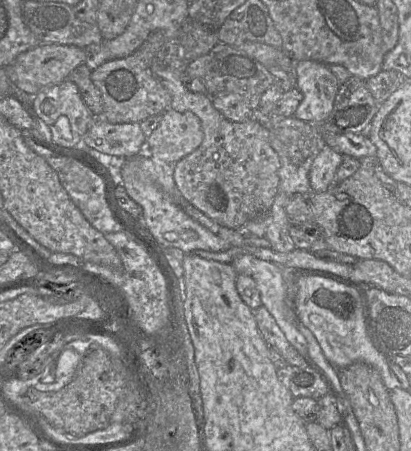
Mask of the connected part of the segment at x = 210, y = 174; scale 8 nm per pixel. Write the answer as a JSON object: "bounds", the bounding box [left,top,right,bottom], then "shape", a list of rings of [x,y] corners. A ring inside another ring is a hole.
{"bounds":[151,55,280,229],"shape":[[[156,55],[151,70],[171,96],[169,108],[181,113],[192,112],[200,120],[203,131],[201,145],[174,166],[174,181],[181,195],[206,216],[230,229],[236,229],[254,217],[267,214],[279,191],[280,168],[279,156],[270,145],[270,131],[253,118],[245,122],[227,120],[215,109],[210,96],[189,91],[181,81],[178,72],[160,67],[156,62]]]}

